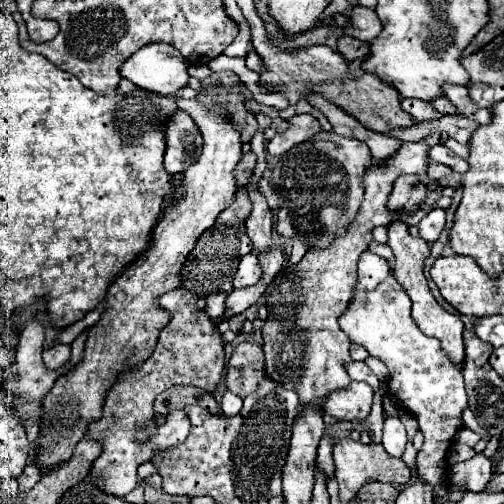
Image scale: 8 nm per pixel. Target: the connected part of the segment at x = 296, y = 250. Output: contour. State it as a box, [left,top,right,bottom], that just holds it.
[289,238,307,265]

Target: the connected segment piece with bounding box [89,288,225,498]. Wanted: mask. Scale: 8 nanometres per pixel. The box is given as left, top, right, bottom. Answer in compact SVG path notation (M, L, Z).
M183 288L167 292L159 298L159 304L171 312L171 322L161 330L155 352L149 360L145 360L133 372L121 374L119 382L107 392L103 418L89 424L89 436L101 444L101 456L95 460L91 468L91 482L109 496L123 498L137 484L137 466L151 460L155 452L165 450L175 444L167 444L165 436L155 436L149 444L139 444L135 440L135 432L153 416L153 400L159 392L171 388L173 384L191 384L201 386L207 392L213 392L221 382L225 368L225 350L221 342L221 334L217 326L209 320L207 312L199 308L201 296L187 292Z

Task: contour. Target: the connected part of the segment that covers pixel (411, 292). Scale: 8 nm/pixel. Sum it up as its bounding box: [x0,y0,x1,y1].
[387,222,465,368]

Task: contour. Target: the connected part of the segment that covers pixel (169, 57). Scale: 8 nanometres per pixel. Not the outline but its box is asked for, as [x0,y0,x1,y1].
[121,44,187,96]

